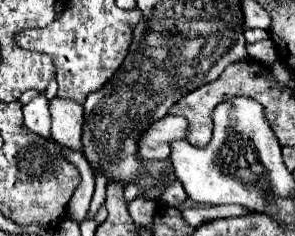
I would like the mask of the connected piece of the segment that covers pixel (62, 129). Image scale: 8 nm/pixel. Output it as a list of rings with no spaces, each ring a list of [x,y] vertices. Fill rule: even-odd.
[[[55,98],[49,106],[51,110],[51,136],[55,142],[71,148],[71,150],[81,150],[81,132],[83,132],[83,106],[65,100],[65,98]]]

